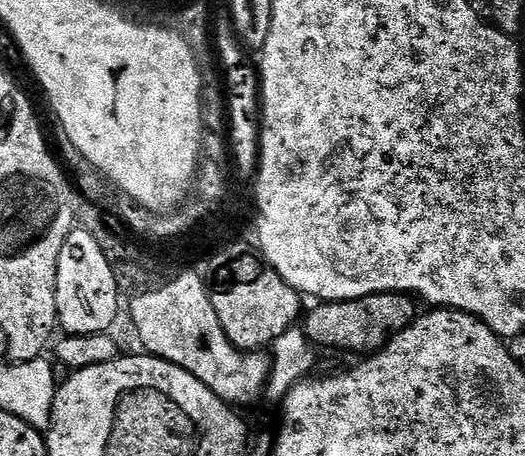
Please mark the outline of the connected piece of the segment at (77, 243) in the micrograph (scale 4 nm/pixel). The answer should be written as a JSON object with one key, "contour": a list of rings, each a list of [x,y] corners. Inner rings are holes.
{"contour":[[[72,229],[70,235],[64,237],[61,243],[63,246],[57,252],[58,280],[55,297],[59,314],[58,323],[62,331],[72,336],[108,333],[119,314],[119,304],[123,302],[112,265],[88,229]]]}

